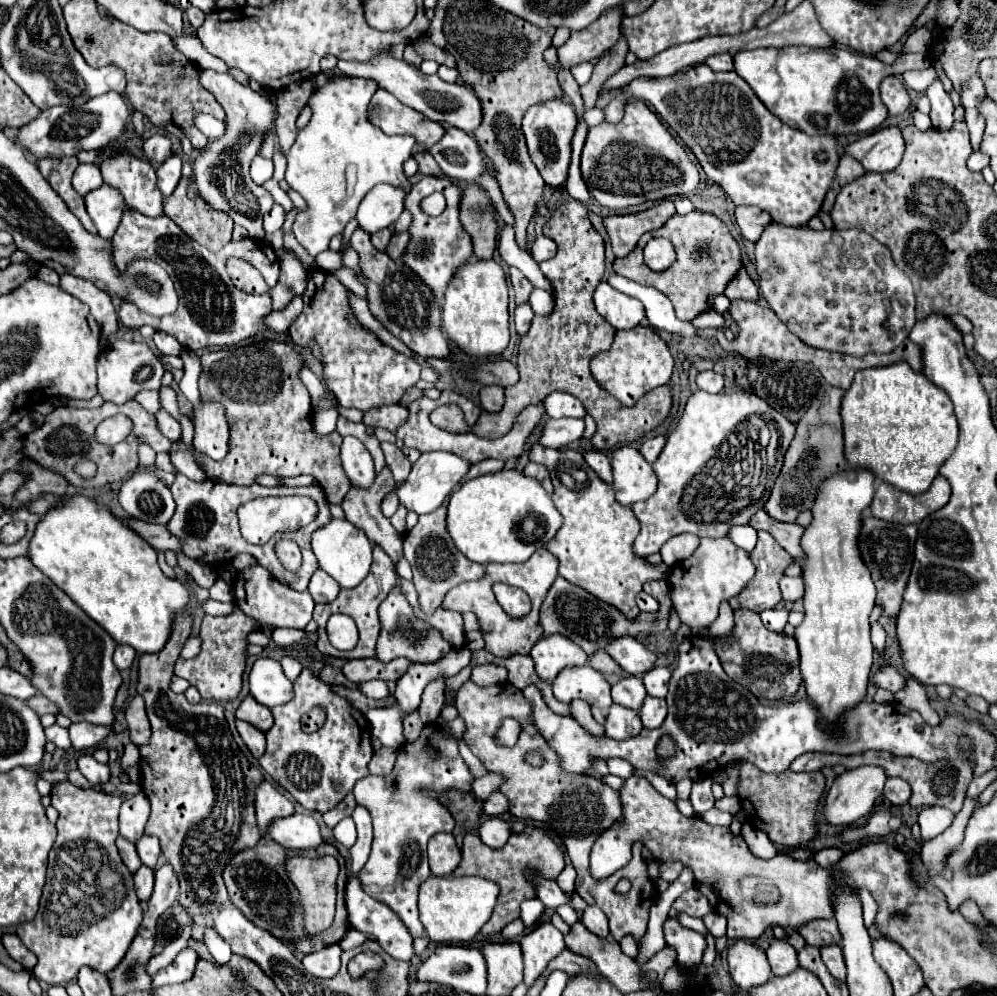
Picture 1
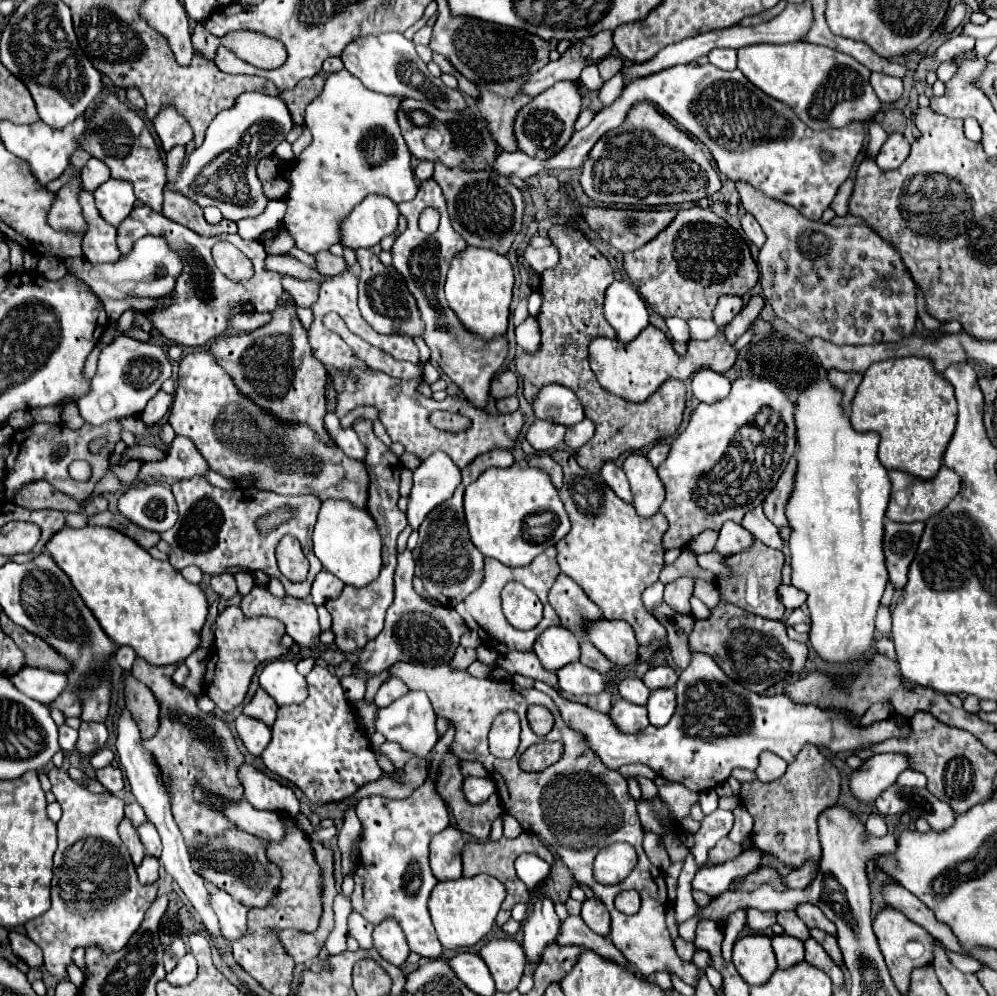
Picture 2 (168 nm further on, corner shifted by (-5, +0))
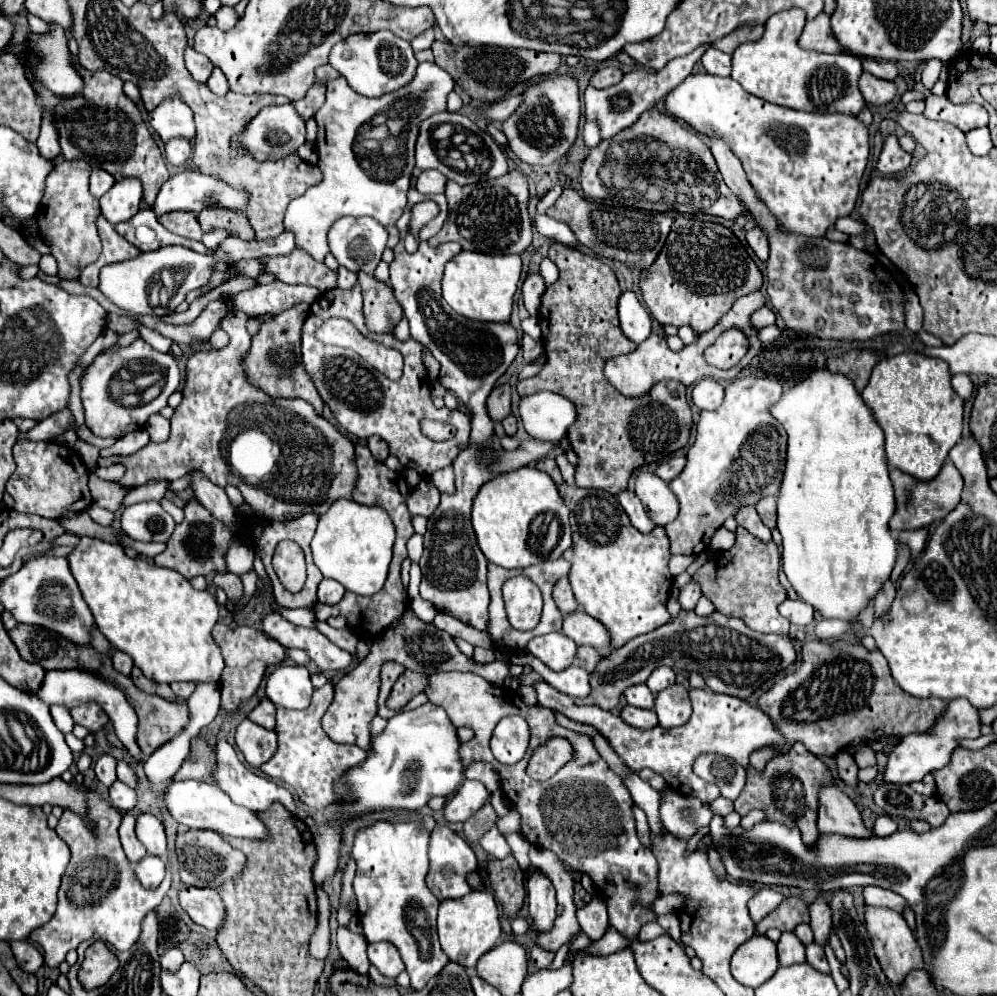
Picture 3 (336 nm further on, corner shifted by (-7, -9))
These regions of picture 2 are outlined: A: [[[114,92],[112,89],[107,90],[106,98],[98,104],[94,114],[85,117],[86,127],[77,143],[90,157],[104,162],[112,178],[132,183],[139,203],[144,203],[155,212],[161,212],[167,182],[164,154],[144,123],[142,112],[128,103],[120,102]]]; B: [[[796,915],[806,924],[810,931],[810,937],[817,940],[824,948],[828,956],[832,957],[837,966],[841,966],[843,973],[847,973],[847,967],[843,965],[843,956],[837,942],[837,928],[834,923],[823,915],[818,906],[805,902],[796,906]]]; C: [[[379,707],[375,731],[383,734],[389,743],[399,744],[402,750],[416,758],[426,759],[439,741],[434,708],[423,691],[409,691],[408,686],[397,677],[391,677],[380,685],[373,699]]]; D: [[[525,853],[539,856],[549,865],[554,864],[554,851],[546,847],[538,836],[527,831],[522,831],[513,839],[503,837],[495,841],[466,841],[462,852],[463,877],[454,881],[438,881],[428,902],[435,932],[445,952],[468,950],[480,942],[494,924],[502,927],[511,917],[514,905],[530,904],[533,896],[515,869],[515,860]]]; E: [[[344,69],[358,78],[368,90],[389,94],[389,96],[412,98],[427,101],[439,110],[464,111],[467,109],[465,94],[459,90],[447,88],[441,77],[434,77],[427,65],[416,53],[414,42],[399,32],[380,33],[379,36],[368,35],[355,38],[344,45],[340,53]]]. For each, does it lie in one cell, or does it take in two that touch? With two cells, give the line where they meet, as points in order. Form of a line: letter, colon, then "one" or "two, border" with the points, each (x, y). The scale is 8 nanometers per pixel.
A: one
B: two, border (809, 929), (811, 927), (822, 928), (836, 937)
C: two, border (408, 692), (387, 706), (379, 708)
D: two, border (463, 877), (477, 874), (492, 875), (504, 887), (504, 900), (495, 915), (495, 923)
E: one

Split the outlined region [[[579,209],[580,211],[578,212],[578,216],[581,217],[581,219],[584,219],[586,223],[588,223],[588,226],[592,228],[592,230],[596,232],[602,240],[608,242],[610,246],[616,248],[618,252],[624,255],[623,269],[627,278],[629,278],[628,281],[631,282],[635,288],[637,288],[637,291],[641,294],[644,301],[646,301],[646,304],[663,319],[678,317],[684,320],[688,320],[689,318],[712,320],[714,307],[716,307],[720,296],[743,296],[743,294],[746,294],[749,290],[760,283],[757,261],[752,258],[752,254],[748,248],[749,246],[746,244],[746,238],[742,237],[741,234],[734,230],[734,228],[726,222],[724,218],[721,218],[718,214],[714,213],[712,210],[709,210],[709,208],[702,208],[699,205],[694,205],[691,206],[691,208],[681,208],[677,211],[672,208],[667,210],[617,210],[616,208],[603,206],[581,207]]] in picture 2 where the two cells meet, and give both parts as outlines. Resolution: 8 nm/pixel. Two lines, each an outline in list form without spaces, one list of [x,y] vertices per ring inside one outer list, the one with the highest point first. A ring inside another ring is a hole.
[[[699,205],[677,210],[670,224],[656,238],[635,252],[623,254],[624,271],[629,282],[637,288],[646,304],[663,319],[672,317],[688,320],[701,318],[712,320],[714,307],[722,295],[743,296],[758,283],[759,269],[753,260],[747,240],[739,232],[709,208]]]
[[[595,206],[579,209],[578,216],[584,219],[602,240],[608,242],[610,246],[616,248],[622,254],[635,252],[638,248],[643,248],[647,242],[656,238],[659,232],[663,232],[677,213],[672,208],[667,210],[617,210],[616,208]]]

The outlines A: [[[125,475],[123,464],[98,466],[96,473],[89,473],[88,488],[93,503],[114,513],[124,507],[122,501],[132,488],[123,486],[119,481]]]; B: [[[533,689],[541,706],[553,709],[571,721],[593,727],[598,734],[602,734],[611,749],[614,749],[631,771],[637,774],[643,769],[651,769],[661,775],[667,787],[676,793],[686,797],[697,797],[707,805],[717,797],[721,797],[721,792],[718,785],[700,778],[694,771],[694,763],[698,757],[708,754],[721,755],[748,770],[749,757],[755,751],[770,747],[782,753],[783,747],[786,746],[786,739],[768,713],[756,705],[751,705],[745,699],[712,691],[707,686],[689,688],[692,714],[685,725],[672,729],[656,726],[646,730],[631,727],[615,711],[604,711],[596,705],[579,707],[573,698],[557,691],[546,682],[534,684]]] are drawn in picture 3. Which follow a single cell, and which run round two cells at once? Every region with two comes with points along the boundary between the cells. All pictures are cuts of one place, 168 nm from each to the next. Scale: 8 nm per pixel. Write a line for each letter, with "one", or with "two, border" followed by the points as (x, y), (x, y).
A: two, border (95, 473), (98, 477), (118, 482)
B: one

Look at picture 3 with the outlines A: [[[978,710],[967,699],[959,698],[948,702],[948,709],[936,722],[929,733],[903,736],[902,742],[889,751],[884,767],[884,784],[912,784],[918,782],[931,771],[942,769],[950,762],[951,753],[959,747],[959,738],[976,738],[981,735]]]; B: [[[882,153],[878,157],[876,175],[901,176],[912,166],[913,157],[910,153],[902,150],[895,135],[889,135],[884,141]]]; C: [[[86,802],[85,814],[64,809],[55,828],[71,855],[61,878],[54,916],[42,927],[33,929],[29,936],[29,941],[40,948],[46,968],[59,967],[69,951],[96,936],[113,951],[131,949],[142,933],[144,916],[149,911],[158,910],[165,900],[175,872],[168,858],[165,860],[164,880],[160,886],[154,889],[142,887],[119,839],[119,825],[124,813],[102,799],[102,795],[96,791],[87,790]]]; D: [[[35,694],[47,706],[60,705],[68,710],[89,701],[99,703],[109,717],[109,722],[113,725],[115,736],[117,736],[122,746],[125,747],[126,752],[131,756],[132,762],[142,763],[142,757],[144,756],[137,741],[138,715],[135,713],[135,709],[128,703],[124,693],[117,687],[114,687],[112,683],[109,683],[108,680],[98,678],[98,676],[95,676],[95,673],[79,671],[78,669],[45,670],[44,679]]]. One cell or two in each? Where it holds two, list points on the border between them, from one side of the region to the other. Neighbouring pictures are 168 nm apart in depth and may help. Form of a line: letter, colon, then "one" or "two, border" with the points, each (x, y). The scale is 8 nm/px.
A: one
B: one
C: one
D: one

